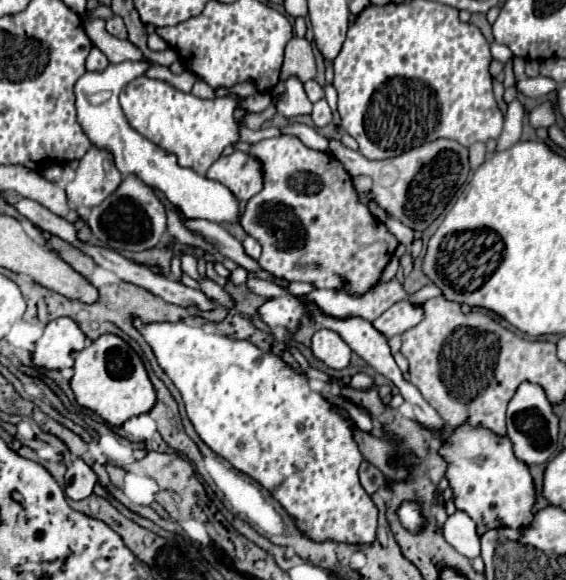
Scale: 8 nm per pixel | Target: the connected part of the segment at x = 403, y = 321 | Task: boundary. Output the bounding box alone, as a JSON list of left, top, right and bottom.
[373,300,425,338]

